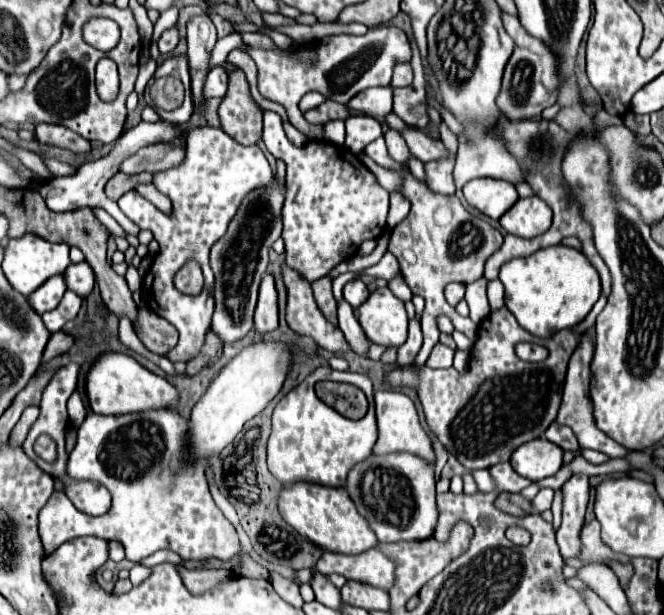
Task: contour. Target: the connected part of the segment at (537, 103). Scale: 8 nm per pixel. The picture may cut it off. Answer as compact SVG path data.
M502 12L502 24L514 40L514 52L504 70L498 104L502 106L502 112L506 114L506 118L512 122L536 118L540 116L544 108L554 104L554 56L550 56L550 50L546 48L546 44L538 40L530 40L530 36L526 36L526 30L520 26L516 16Z

